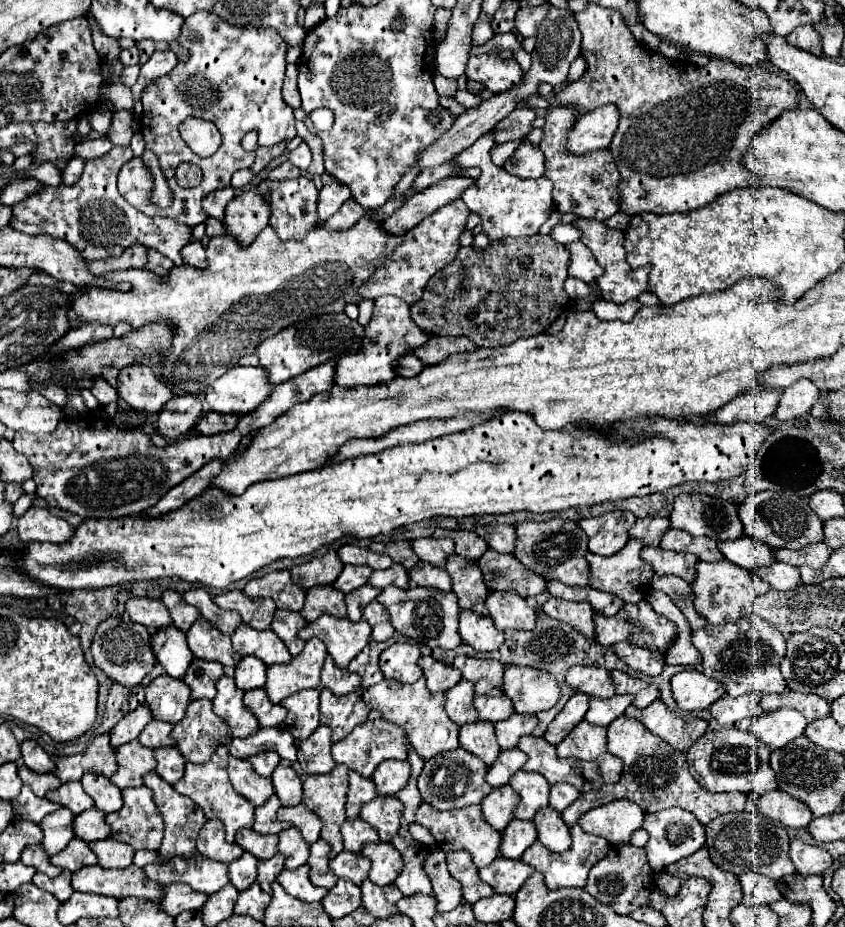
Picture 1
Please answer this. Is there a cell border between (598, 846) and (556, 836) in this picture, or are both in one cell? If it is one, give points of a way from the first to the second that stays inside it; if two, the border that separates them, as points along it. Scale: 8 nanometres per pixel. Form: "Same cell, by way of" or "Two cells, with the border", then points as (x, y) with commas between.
Two cells, with the border (538, 839), (549, 850), (551, 850), (551, 852), (565, 852), (565, 850), (568, 850), (570, 848), (570, 845), (572, 844), (570, 827)

